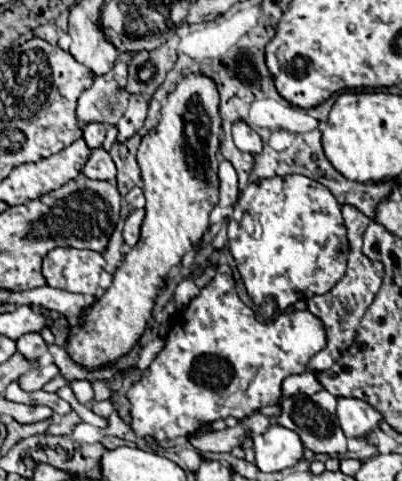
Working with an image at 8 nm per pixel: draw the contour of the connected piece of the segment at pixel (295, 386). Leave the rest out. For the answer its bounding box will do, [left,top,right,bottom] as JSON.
[283,371,323,397]

